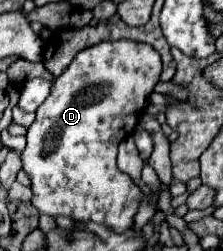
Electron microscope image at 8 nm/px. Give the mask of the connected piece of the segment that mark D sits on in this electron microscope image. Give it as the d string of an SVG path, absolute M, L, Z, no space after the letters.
M105 41L83 49L71 61L63 75L53 79L51 93L37 109L37 119L27 129L27 145L21 153L23 171L31 179L31 203L41 215L69 217L75 223L93 221L111 227L115 233L131 229L133 217L143 201L141 187L123 171L119 171L115 157L121 139L133 133L143 105L161 75L161 55L149 43L137 41Z

